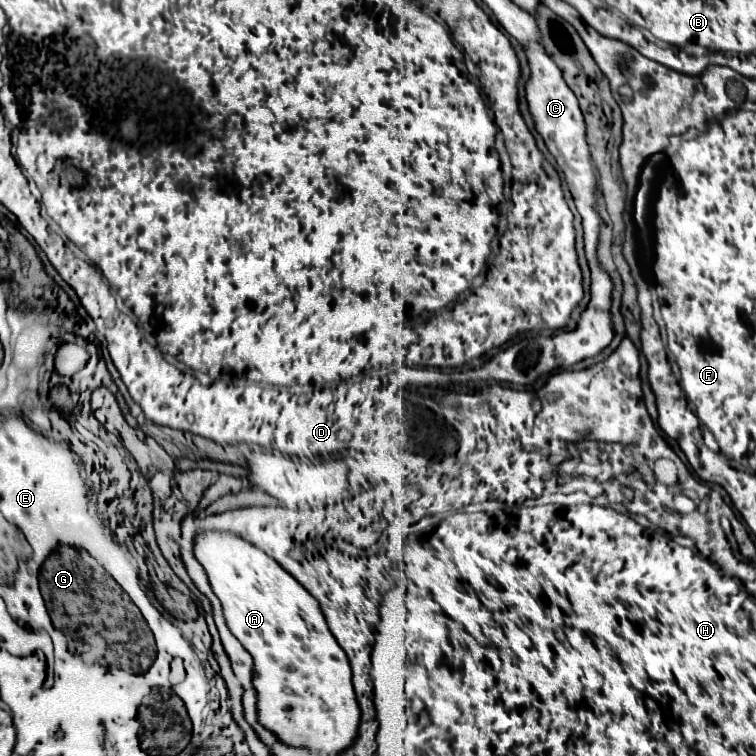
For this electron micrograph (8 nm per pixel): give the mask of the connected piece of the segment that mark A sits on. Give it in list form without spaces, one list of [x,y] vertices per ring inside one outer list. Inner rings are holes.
[[[204,533],[196,539],[194,553],[210,577],[214,593],[220,597],[230,631],[254,657],[254,687],[258,691],[258,719],[290,745],[306,745],[320,753],[338,753],[352,745],[360,721],[360,709],[352,689],[352,673],[346,653],[322,617],[322,611],[300,583],[292,579],[264,551],[228,533]]]

